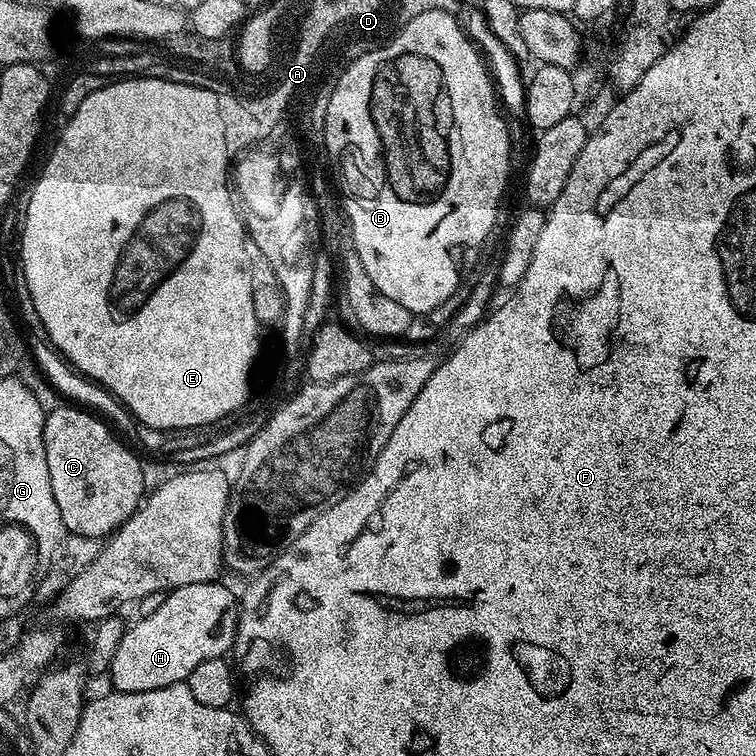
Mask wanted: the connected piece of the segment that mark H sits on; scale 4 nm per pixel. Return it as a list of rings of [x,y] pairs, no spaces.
[[[221,582],[210,584],[191,584],[181,588],[173,588],[167,593],[165,601],[154,614],[139,617],[137,624],[129,623],[122,634],[122,642],[118,642],[118,650],[114,653],[114,662],[107,671],[112,676],[111,687],[117,692],[145,692],[146,690],[162,690],[162,686],[174,686],[187,681],[190,670],[201,662],[210,662],[227,657],[233,651],[238,623],[236,624],[236,596]]]

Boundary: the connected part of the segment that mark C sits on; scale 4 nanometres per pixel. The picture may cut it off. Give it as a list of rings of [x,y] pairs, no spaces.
[[[67,407],[53,412],[51,409],[44,417],[44,453],[46,470],[50,470],[50,490],[54,490],[58,514],[62,514],[62,522],[71,535],[107,538],[130,519],[144,499],[144,468],[139,458],[123,444],[124,440],[99,415],[83,407]]]

